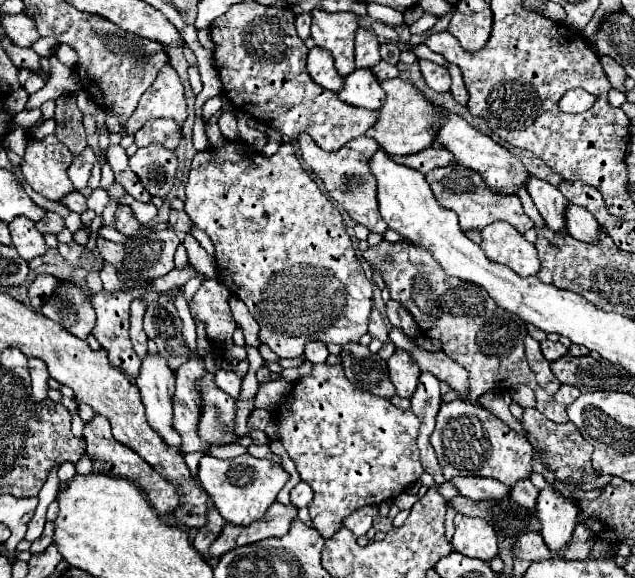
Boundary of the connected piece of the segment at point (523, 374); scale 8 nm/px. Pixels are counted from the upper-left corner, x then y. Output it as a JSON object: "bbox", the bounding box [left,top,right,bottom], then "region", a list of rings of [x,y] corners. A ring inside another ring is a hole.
{"bbox":[361,239,581,423],"region":[[[383,239],[379,245],[369,247],[361,255],[369,265],[381,269],[381,277],[389,287],[391,299],[399,301],[413,315],[421,331],[431,333],[427,337],[439,339],[443,343],[443,351],[469,371],[473,399],[487,391],[507,391],[515,383],[523,383],[535,391],[537,409],[547,419],[555,423],[569,421],[567,407],[581,395],[581,391],[573,385],[561,385],[561,391],[551,397],[537,385],[525,359],[525,323],[517,315],[503,311],[481,285],[449,277],[433,259],[431,251],[413,243],[389,243]],[[387,257],[391,259],[389,263],[385,261]]]}

